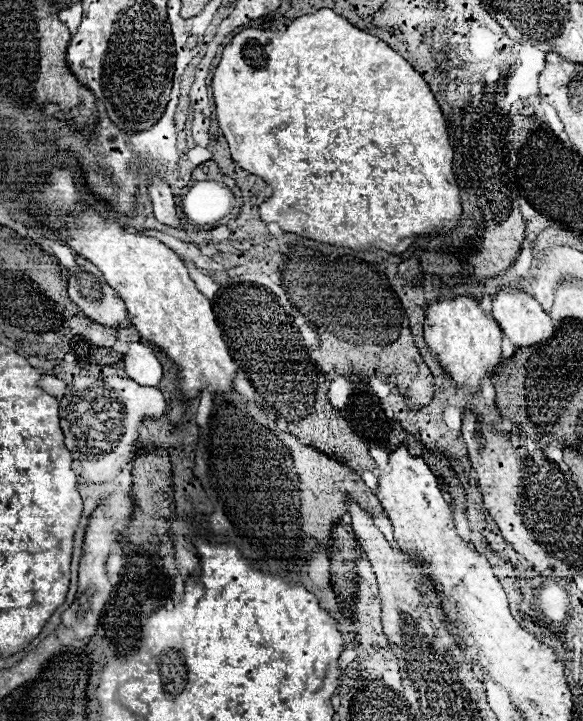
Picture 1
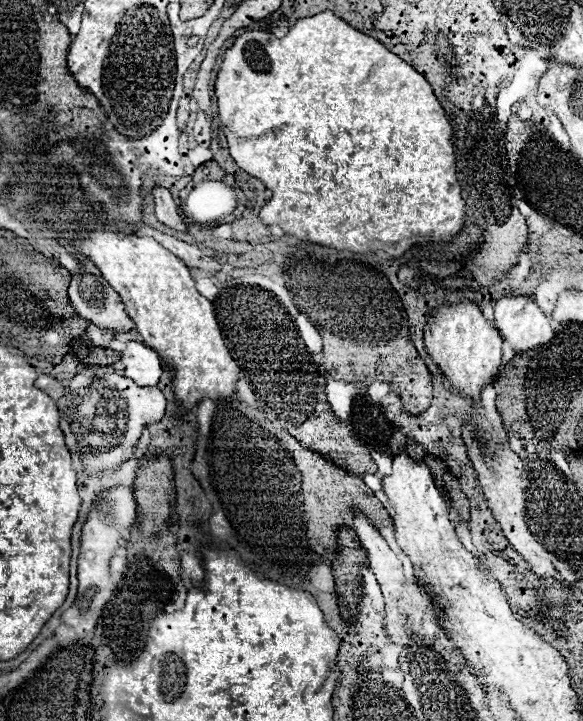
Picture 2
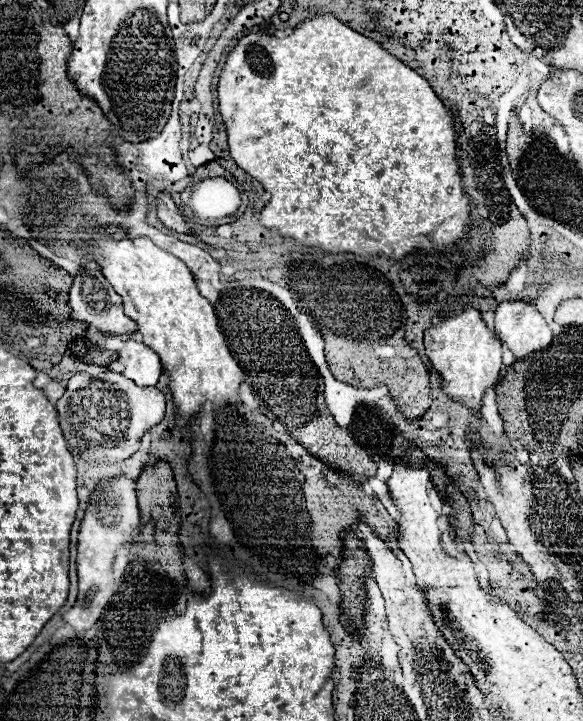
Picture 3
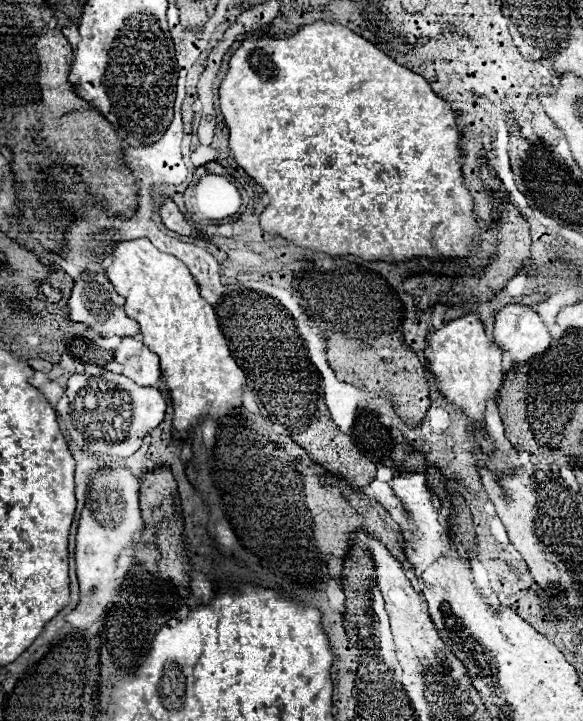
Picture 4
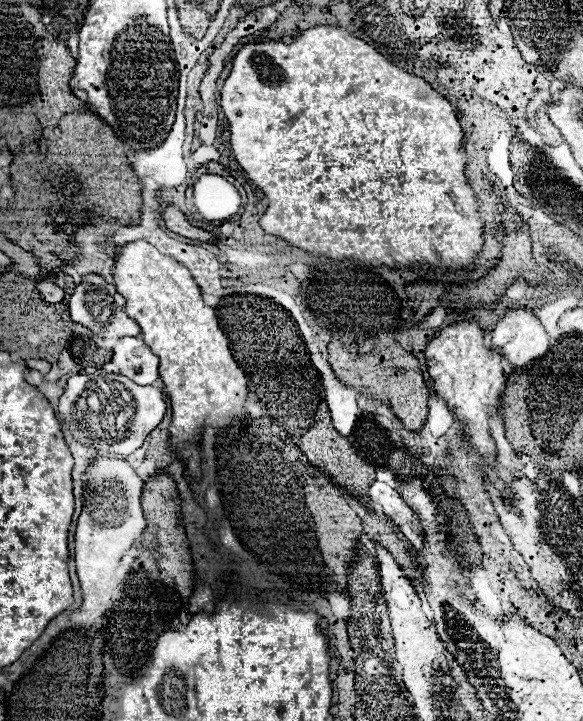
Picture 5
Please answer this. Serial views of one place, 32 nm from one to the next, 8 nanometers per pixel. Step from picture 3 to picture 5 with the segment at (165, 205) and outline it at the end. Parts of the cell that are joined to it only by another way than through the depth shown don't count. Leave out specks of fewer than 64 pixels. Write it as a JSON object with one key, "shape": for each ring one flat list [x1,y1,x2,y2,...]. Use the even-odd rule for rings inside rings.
{"shape":[[168,204,168,206,164,208,162,218,164,218,166,226,168,226,172,232,180,234,180,236,186,236,186,238,192,238,192,240,210,242,210,244,214,244,214,240,216,240,216,238,214,238,210,232,190,226,190,224,188,224,188,220,184,218,184,214,182,214,182,212,180,212,180,210,178,210,174,204]]}

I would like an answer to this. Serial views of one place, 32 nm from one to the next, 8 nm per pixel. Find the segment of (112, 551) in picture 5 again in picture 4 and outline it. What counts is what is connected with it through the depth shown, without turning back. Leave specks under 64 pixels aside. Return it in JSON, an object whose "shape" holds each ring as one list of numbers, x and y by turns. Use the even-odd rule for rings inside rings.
{"shape":[[112,464,112,472,98,474,92,480,92,490,88,492,86,508,82,510,82,518,76,534,76,570,80,582,80,602,66,616,78,632,88,630,106,610,116,590,114,568,120,550,128,548,134,542,134,534,142,532,144,522,140,518,138,508,138,478,132,476,126,468]]}

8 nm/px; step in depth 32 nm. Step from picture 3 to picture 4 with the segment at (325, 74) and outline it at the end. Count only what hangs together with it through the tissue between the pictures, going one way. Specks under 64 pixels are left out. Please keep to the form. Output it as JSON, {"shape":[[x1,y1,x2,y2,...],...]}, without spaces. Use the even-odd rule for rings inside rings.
{"shape":[[316,20,312,24,298,28,298,32,288,38,248,36,246,40,240,42,240,48,230,56,228,70,224,72,218,92,220,92,220,110,230,130,230,150,234,160,270,194,270,204,260,214,260,224,264,230,278,234,298,246,310,248,314,252,324,252,330,256,354,254,364,260,386,260,386,262,402,262,416,256,432,260,448,260,456,256,466,258,470,248,476,246,480,226,472,212,474,200,468,188,464,186,462,178,462,156,458,150,460,132,456,128,454,112,440,96,436,96,436,92,422,76,400,66,380,48,376,48,376,44,354,34,336,20]]}

